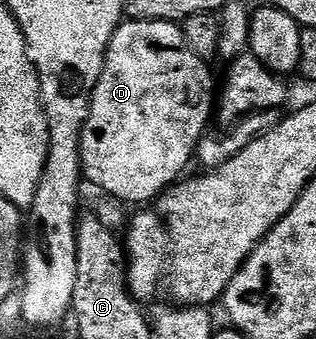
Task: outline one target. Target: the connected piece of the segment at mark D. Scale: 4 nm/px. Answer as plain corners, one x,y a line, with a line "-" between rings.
162,19
121,22
105,50
102,77
96,79
88,116
80,129
83,178
101,187
105,196
121,199
126,205
148,205
163,195
185,174
183,171
191,159
193,162
200,141
209,130
208,118
214,115
214,87
212,91
212,71
208,67
211,66
186,45
184,32
175,22

